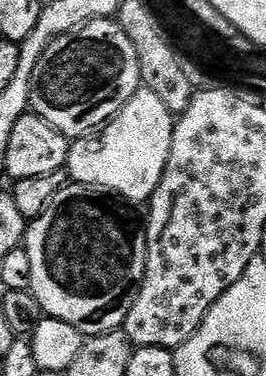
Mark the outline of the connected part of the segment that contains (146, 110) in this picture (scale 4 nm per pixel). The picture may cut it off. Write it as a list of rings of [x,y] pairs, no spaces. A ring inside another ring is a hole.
[[[144,89],[136,91],[104,127],[88,137],[76,140],[70,146],[68,178],[74,183],[106,187],[107,190],[114,191],[116,195],[123,196],[134,205],[148,204],[165,172],[167,157],[171,153],[174,122],[173,112],[167,109],[167,105],[163,105],[163,101],[159,101],[159,97],[155,97],[155,93]]]

